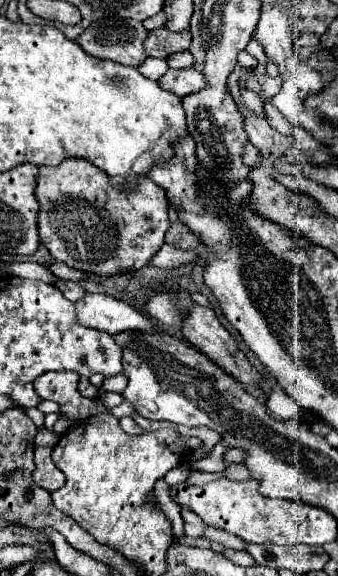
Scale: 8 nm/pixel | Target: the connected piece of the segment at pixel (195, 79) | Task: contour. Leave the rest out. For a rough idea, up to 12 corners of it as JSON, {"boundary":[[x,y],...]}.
{"boundary":[[168,69],[158,79],[166,91],[186,97],[204,89],[196,69]]}

